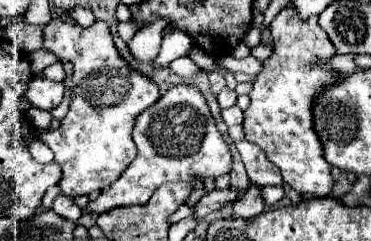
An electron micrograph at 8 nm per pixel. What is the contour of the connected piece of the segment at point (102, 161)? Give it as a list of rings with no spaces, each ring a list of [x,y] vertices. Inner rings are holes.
[[[53,18],[51,24],[45,26],[43,48],[55,52],[65,62],[71,62],[73,64],[73,78],[71,80],[65,78],[65,86],[71,88],[71,108],[69,108],[67,116],[61,120],[61,126],[57,130],[41,132],[39,140],[53,150],[55,162],[63,170],[63,178],[61,178],[63,194],[75,198],[79,194],[87,194],[87,192],[93,192],[93,190],[103,190],[109,184],[113,184],[115,178],[119,178],[119,174],[137,156],[137,146],[131,138],[131,130],[133,130],[135,118],[143,110],[147,110],[151,104],[157,102],[159,88],[147,76],[143,76],[137,70],[131,70],[127,66],[127,62],[115,50],[113,38],[111,38],[109,28],[107,28],[105,22],[95,22],[93,26],[83,28],[83,26],[79,26],[71,20]]]

